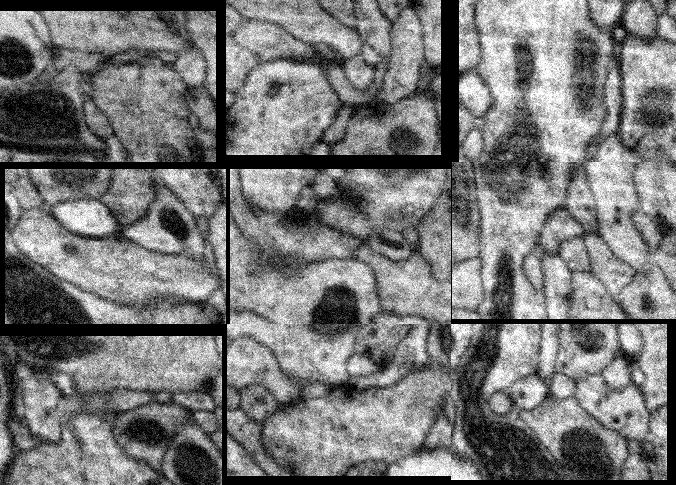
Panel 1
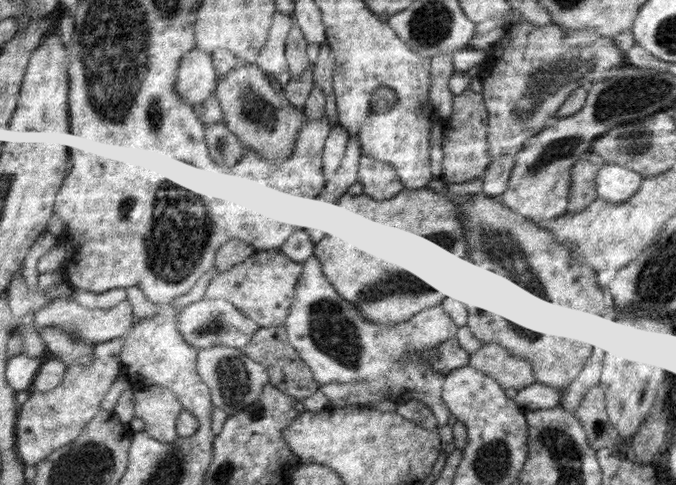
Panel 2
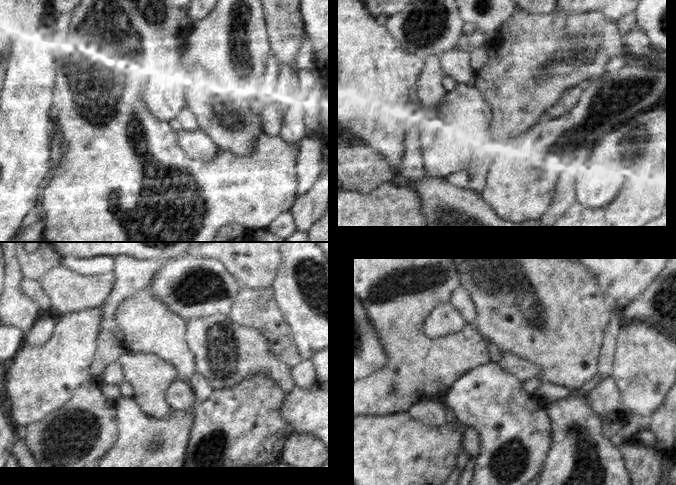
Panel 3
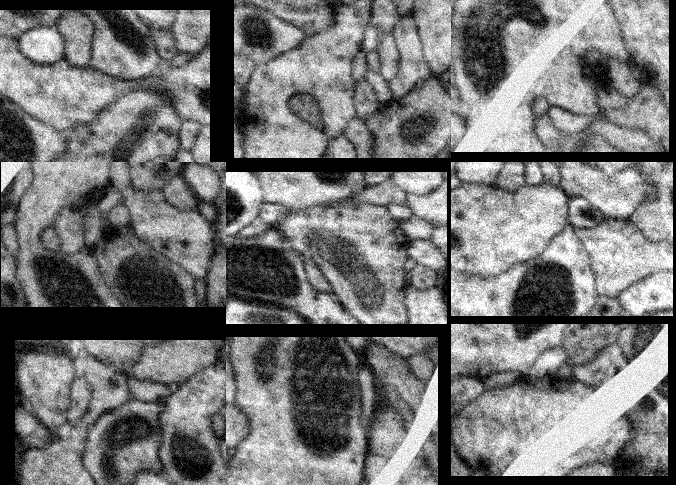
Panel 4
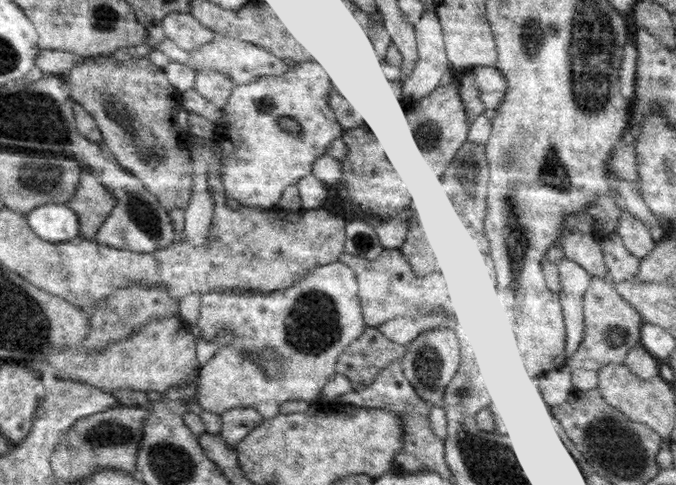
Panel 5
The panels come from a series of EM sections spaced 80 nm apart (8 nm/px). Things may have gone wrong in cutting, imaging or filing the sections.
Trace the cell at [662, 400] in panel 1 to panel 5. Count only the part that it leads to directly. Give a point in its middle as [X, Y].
[657, 304]

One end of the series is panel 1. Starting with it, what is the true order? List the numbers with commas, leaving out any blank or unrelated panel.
1, 5, 4, 2, 3

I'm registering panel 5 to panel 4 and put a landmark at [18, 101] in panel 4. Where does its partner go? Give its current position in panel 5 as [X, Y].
[22, 276]

